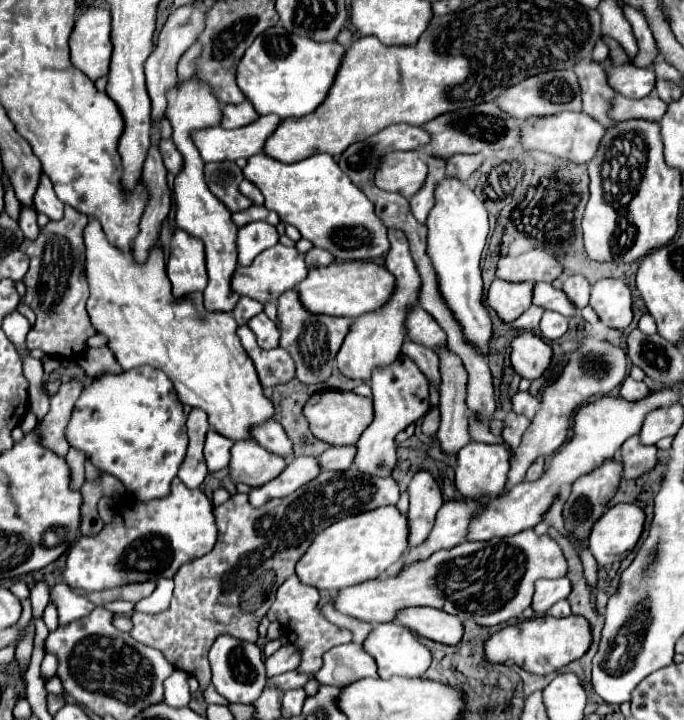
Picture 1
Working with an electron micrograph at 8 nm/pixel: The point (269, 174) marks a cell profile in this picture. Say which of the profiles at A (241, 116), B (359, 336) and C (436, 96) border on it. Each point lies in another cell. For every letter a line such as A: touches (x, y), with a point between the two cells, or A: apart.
A: apart
B: touches (388, 240)
C: touches (298, 160)

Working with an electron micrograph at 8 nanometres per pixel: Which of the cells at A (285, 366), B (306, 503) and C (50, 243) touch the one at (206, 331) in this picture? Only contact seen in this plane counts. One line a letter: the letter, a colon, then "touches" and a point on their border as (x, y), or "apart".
A: touches (249, 357)
B: apart
C: touches (87, 279)

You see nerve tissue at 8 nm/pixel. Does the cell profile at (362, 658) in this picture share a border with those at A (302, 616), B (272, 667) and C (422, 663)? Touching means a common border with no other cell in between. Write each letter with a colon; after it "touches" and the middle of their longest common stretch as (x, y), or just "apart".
A: touches (329, 650)
B: apart
C: touches (373, 658)

